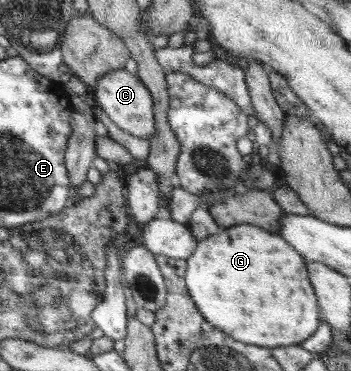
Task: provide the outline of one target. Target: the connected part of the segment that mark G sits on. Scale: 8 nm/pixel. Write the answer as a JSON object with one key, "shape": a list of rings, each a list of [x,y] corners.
{"shape":[[[255,225],[222,228],[198,242],[187,259],[187,287],[193,302],[213,326],[239,342],[267,349],[299,345],[308,341],[320,326],[319,308],[309,279],[306,259],[280,234]]]}

